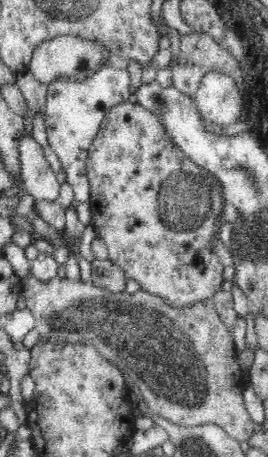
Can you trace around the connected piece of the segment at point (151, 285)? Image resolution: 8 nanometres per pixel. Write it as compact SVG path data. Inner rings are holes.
M131 102L119 103L119 105L111 107L111 111L107 111L107 115L103 117L99 131L97 131L95 139L93 139L91 147L88 149L86 161L86 174L88 175L91 190L91 199L89 201L92 211L91 223L97 233L97 237L101 238L105 245L104 256L123 271L125 279L137 281L141 290L155 294L155 296L167 301L167 304L179 306L179 308L199 303L201 300L212 299L215 293L222 290L222 283L224 282L224 267L216 258L215 252L210 248L211 237L213 237L217 229L215 221L211 221L211 218L220 216L225 205L222 203L222 193L213 191L213 185L199 185L199 177L204 177L204 175L201 175L201 171L203 171L201 167L191 161L179 149L179 146L170 141L170 134L166 133L165 125L162 125L161 114ZM169 293L175 293L175 299L165 299L163 297L163 295L169 295Z

